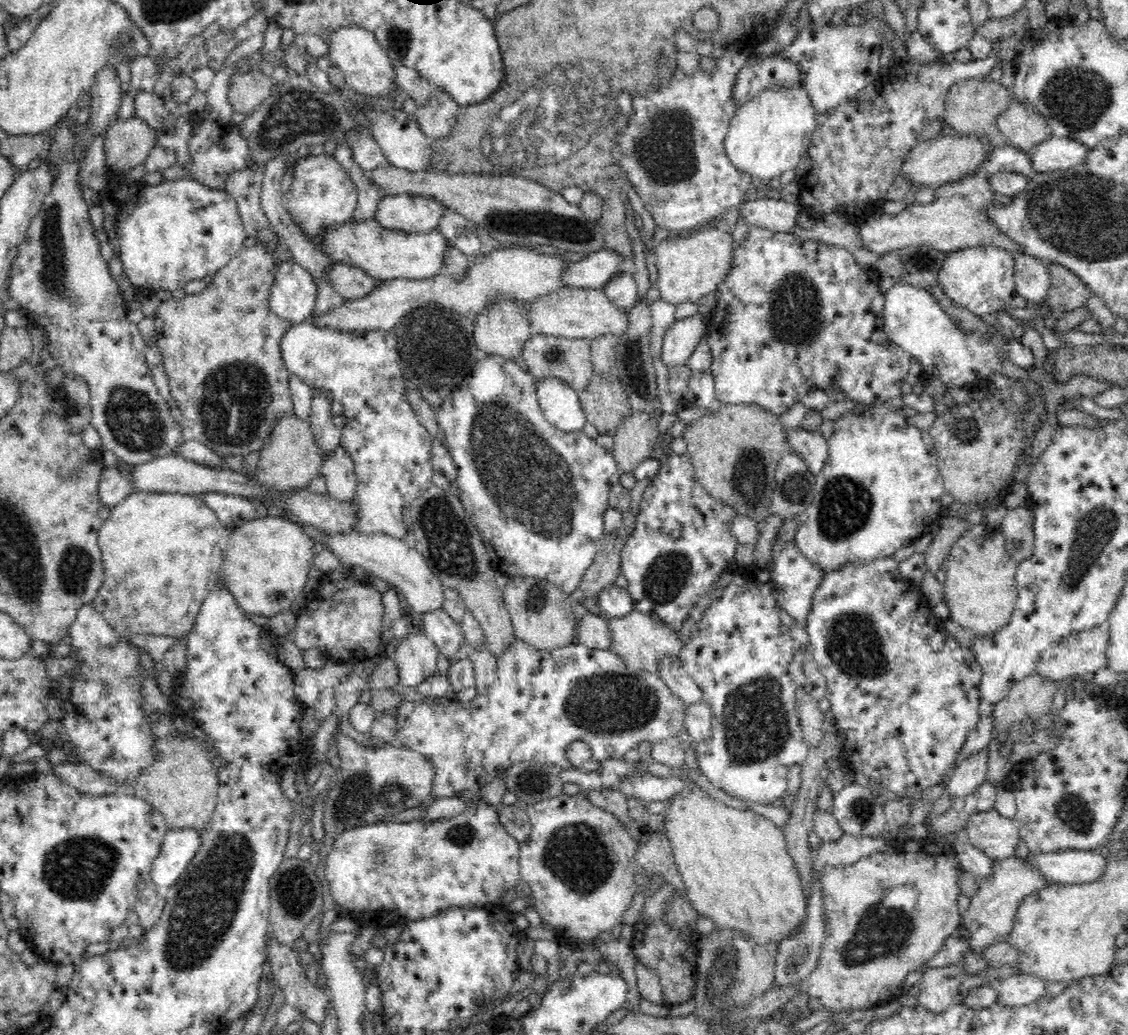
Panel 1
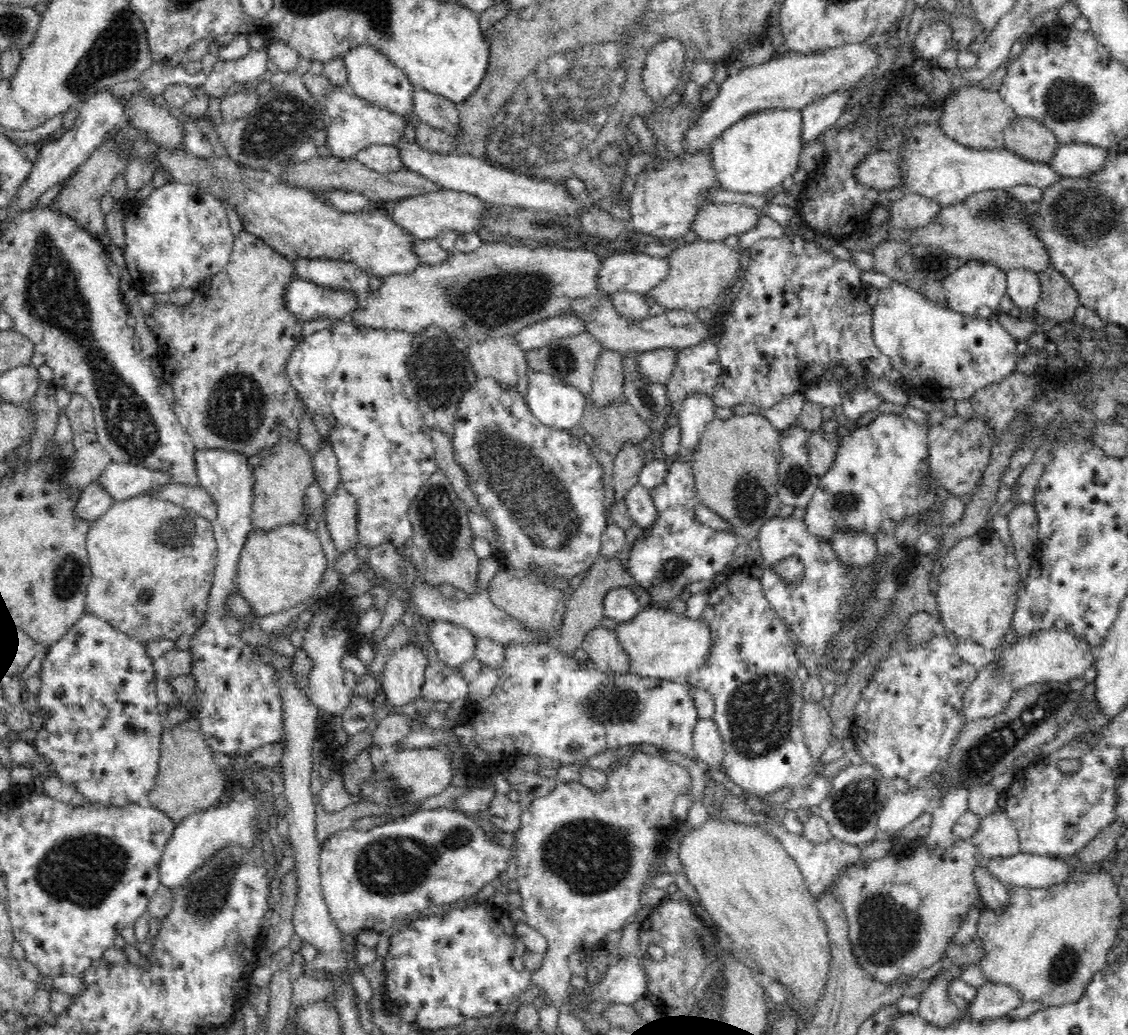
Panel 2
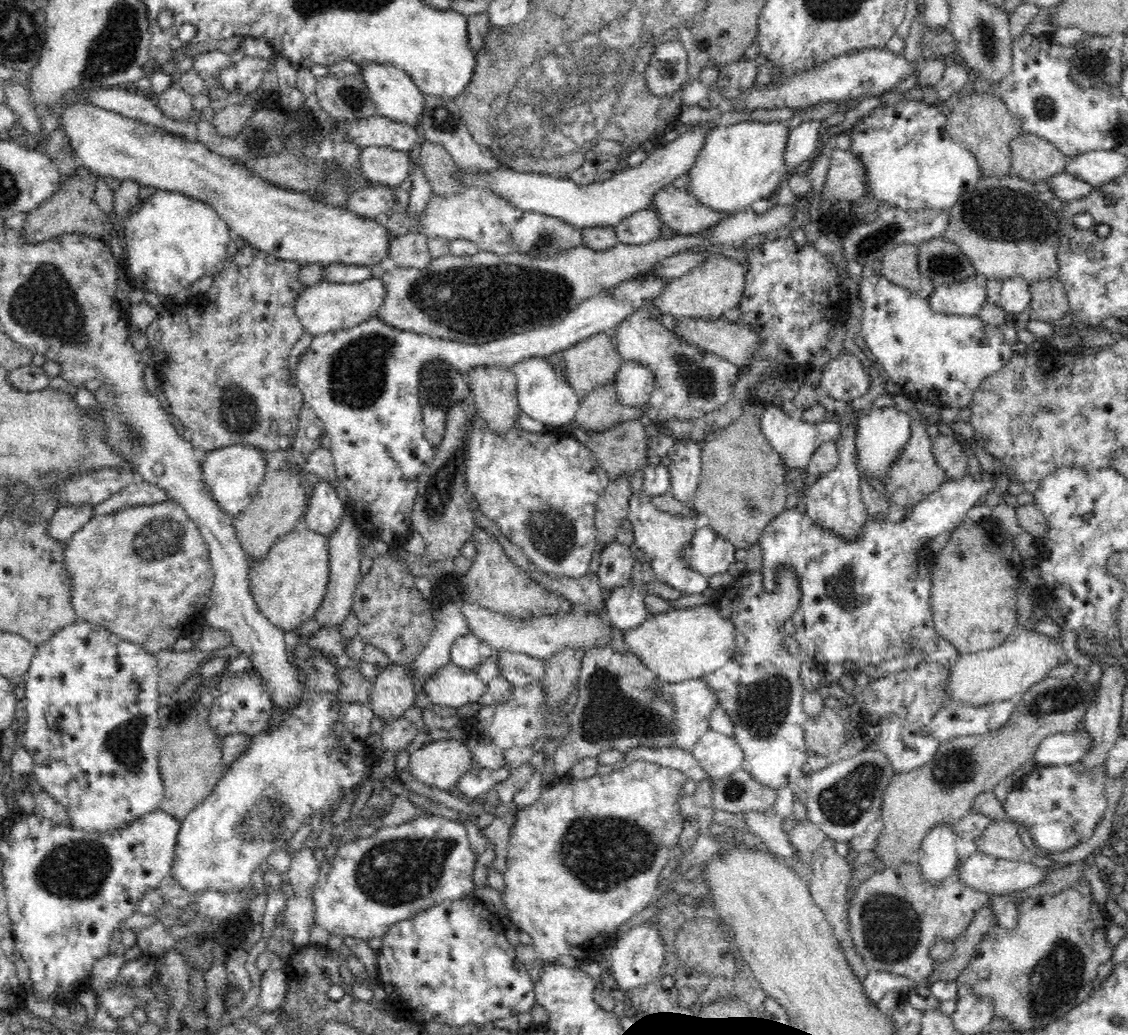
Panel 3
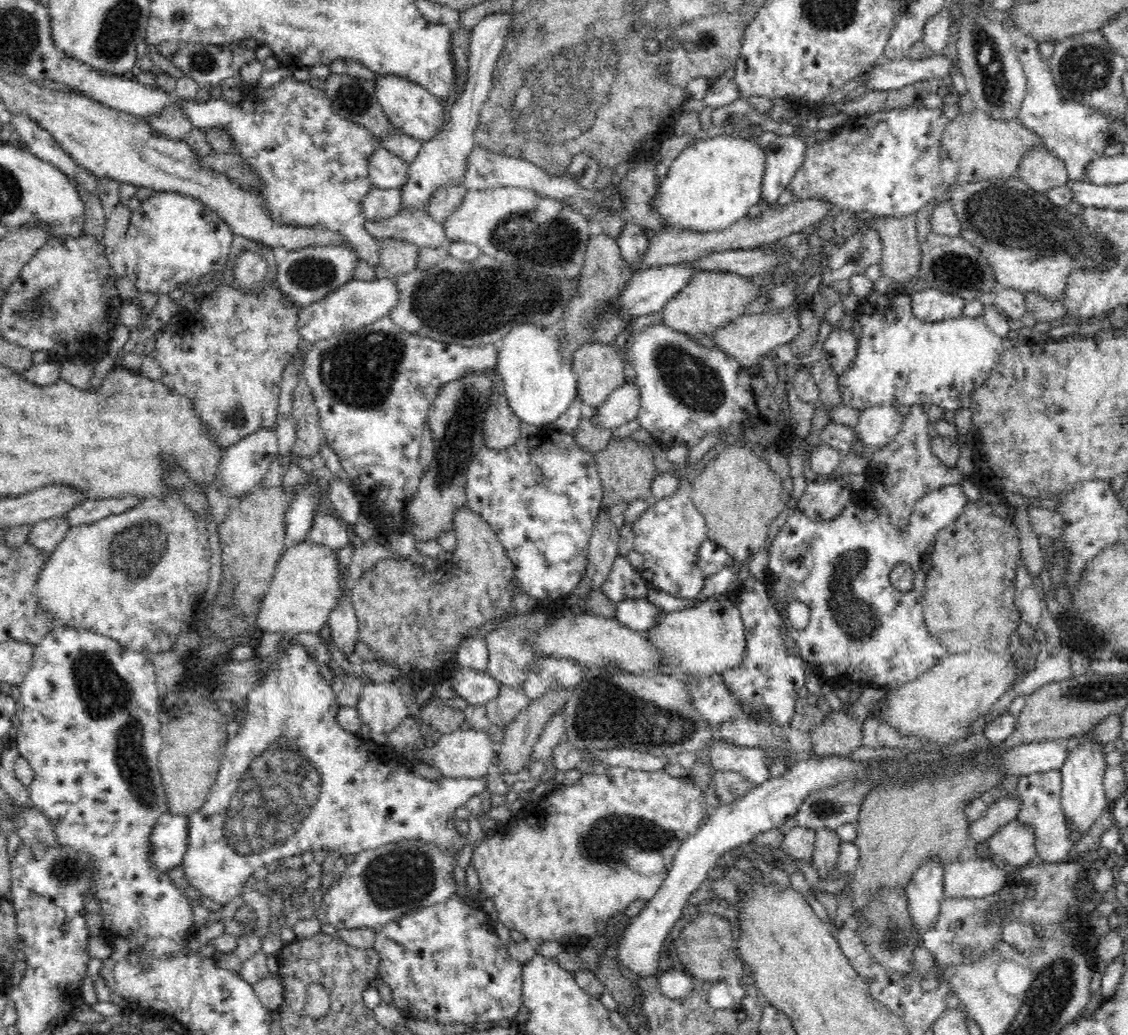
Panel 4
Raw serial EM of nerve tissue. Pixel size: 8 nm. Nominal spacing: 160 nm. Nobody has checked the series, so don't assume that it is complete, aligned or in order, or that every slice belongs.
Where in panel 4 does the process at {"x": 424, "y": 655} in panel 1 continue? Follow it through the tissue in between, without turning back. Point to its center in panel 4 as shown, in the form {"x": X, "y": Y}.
{"x": 381, "y": 707}

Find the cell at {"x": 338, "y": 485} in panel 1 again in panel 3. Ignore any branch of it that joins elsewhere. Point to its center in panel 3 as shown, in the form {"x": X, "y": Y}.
{"x": 344, "y": 547}

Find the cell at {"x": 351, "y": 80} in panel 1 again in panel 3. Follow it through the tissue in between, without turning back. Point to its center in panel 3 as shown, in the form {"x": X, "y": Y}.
{"x": 396, "y": 96}

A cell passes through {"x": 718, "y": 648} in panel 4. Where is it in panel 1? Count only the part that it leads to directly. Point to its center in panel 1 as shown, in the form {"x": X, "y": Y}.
{"x": 641, "y": 641}

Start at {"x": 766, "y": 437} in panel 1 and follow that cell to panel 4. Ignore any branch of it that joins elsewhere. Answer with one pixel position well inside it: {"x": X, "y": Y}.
{"x": 739, "y": 495}

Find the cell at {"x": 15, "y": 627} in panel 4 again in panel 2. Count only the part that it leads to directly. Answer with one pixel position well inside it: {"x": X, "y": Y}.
{"x": 24, "y": 558}

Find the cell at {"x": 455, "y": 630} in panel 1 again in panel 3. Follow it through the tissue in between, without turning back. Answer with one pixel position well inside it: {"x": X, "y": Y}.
{"x": 469, "y": 652}

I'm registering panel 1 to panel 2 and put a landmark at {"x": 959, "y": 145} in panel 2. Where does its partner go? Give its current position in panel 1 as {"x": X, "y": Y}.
{"x": 959, "y": 145}

